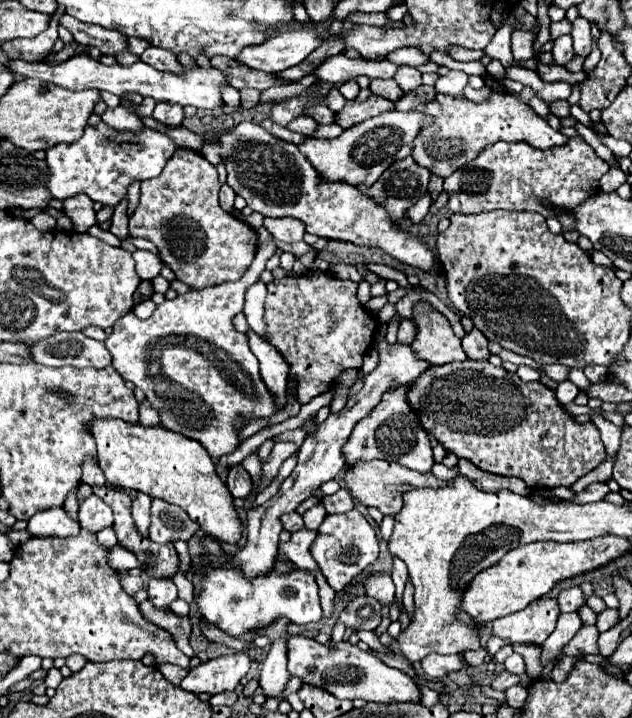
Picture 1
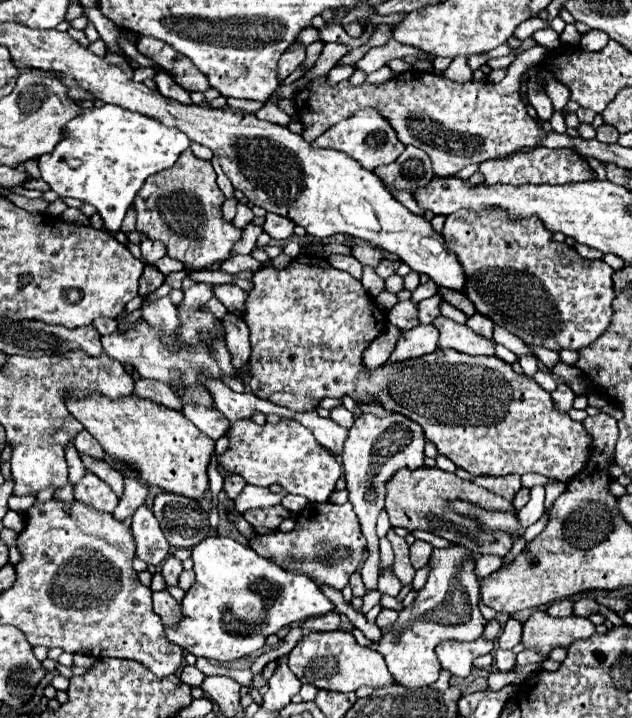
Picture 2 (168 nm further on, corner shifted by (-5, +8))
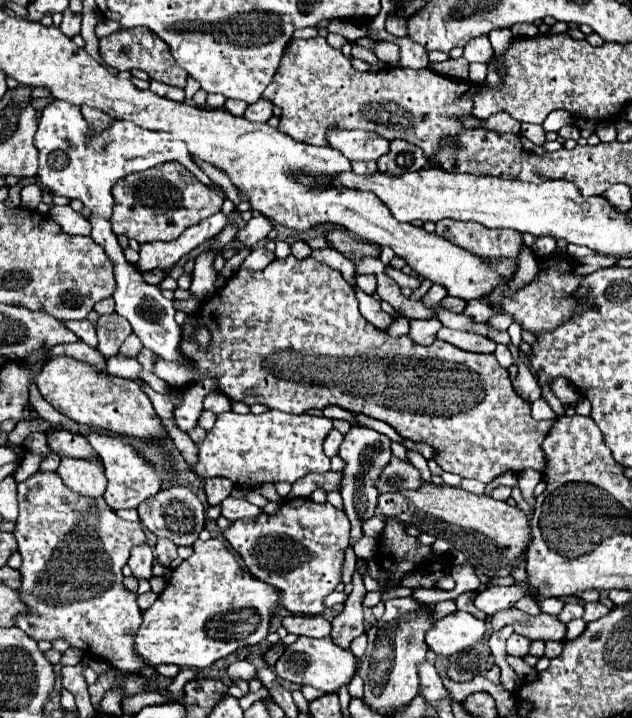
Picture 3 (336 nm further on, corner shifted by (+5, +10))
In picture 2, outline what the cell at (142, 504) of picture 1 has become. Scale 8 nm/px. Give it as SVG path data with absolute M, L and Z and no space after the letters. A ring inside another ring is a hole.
M140 506L132 516L132 532L136 536L136 556L150 566L158 566L170 554L170 544L164 538L154 514Z

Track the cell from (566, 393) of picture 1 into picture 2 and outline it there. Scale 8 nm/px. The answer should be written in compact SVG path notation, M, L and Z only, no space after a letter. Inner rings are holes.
M558 384L558 388L556 388L550 396L552 396L552 402L554 402L554 408L556 408L556 410L568 412L568 410L572 408L574 392L572 392L566 384Z

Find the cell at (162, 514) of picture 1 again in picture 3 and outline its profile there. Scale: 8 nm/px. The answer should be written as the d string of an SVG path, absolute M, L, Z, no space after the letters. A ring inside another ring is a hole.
M172 486L168 490L160 490L158 494L146 498L138 506L138 514L142 524L158 538L168 538L176 546L192 546L198 538L200 530L204 528L204 506L196 498L196 494L190 492L190 488L184 486Z

